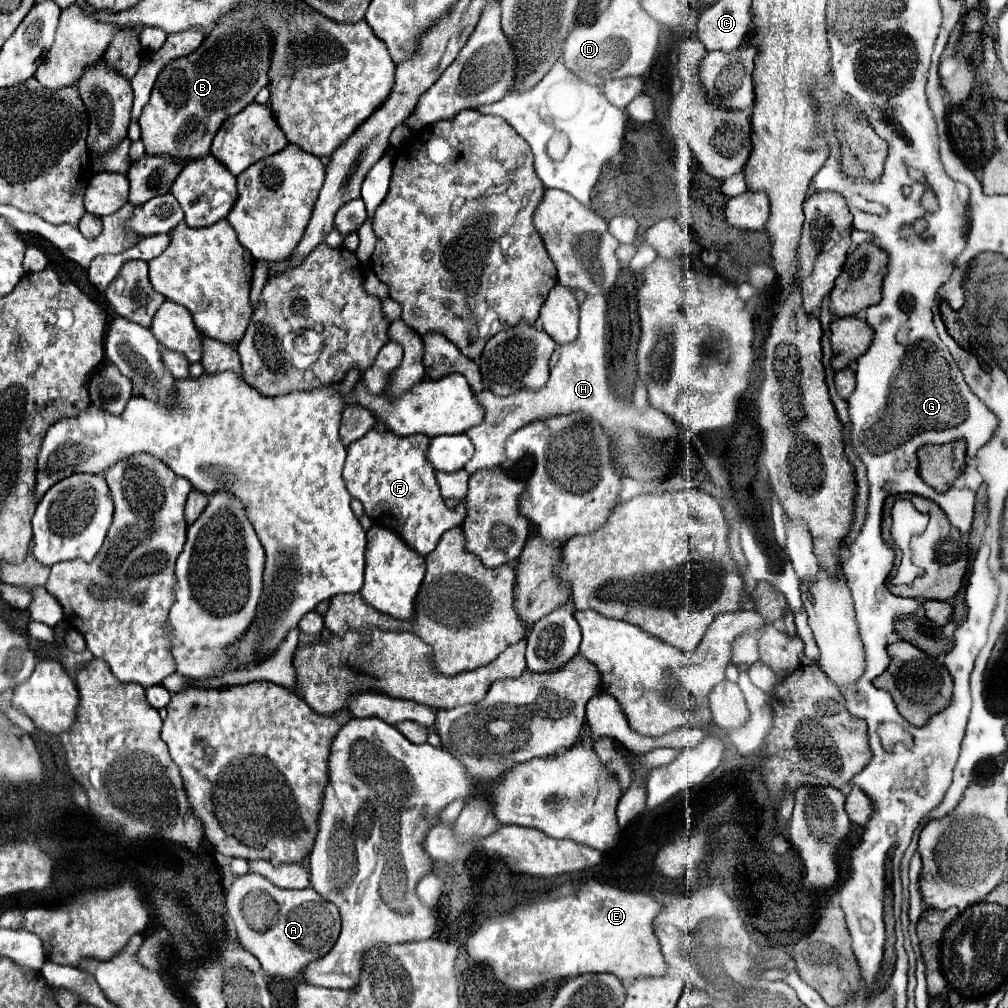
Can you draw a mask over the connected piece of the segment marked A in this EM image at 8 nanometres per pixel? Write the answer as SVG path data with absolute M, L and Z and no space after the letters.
M244 874L236 878L236 882L232 884L226 896L226 910L238 934L238 942L244 946L244 950L248 950L260 962L266 976L278 978L278 980L292 980L292 982L298 980L312 962L320 960L332 950L340 934L340 914L334 904L326 902L312 888L282 890L258 874Z

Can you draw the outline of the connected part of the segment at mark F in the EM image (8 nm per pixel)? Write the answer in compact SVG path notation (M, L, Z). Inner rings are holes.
M372 428L366 436L348 446L348 460L342 476L350 496L364 504L364 512L376 524L402 536L404 542L422 556L434 550L446 530L460 526L466 512L464 504L456 510L446 508L434 478L434 466L426 456L428 446L430 438L422 434L398 436L390 430Z

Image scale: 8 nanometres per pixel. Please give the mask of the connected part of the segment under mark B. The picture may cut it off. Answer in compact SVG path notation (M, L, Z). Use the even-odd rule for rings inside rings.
M236 10L230 18L222 18L198 52L172 60L158 74L154 92L138 118L146 154L178 156L184 164L210 154L212 138L222 122L254 102L256 92L266 86L268 64L270 32L262 20L252 10Z

